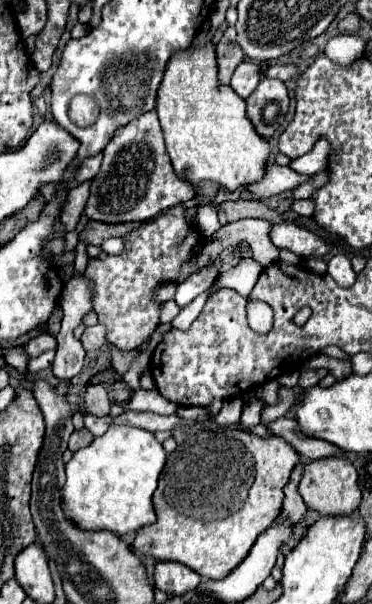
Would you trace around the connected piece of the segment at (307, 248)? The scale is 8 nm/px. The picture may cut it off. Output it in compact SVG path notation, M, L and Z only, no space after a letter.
M292 222L272 224L268 234L276 248L290 250L302 258L322 258L330 250L330 244L322 236Z

